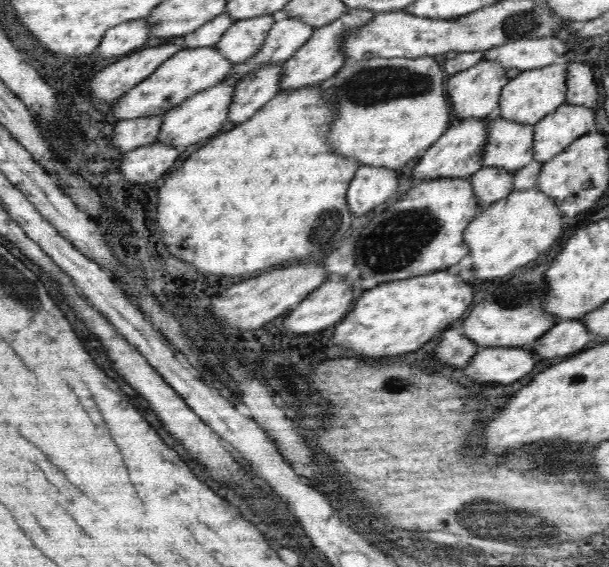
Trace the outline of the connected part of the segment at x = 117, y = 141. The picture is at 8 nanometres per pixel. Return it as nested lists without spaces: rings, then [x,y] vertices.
[[[165,113],[161,115],[149,115],[149,117],[140,117],[137,119],[123,119],[117,122],[117,125],[114,127],[114,132],[112,135],[112,144],[121,152],[127,153],[143,145],[149,143],[155,143],[158,141],[158,133],[161,129],[162,117]]]

